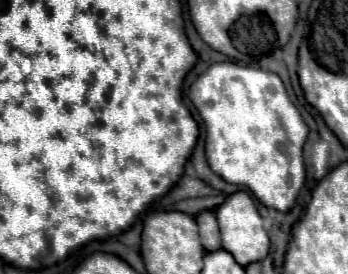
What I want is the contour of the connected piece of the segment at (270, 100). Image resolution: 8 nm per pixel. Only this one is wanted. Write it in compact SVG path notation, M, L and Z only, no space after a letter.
M230 61L212 63L192 83L190 101L206 123L206 159L224 181L248 187L254 197L276 211L290 211L304 185L302 147L308 125L290 101L276 73Z

